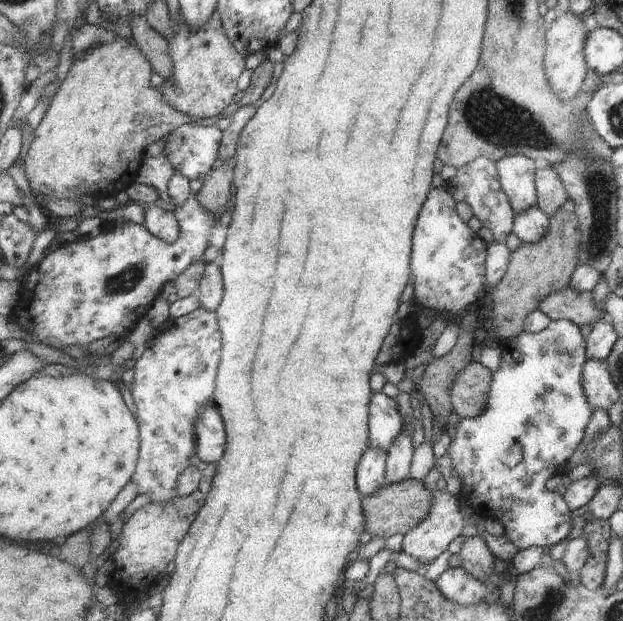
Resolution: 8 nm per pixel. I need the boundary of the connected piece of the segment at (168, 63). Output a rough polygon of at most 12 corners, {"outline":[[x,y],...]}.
{"outline":[[136,16],[137,45],[165,80],[175,76],[171,43],[146,16]]}

